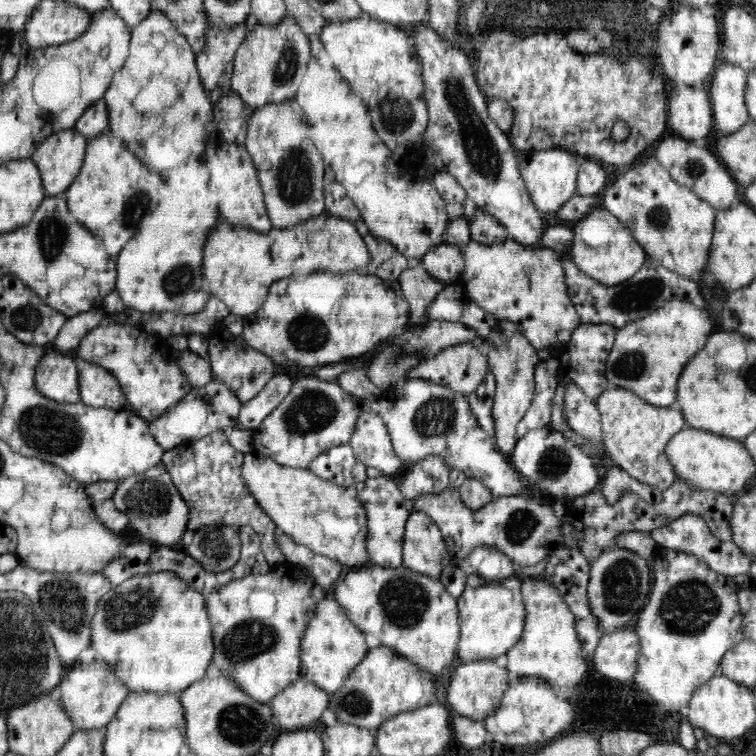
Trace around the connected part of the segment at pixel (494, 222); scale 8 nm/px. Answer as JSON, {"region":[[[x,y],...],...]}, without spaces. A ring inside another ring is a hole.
{"region":[[[480,208],[471,216],[469,231],[471,241],[484,245],[504,243],[509,235],[498,219]]]}

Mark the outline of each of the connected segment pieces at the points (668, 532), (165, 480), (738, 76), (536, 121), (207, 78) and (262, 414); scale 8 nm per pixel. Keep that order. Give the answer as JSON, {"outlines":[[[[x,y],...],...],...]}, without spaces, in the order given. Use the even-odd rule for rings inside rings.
{"outlines":[[[[682,514],[670,520],[668,524],[656,528],[650,532],[650,536],[655,540],[658,547],[682,551],[702,559],[714,572],[724,576],[738,576],[749,572],[751,560],[746,554],[739,550],[734,541],[724,542],[714,536],[706,521],[696,514]]],[[[161,462],[146,469],[146,472],[119,481],[110,499],[115,508],[127,516],[130,526],[136,532],[140,532],[141,538],[158,542],[158,547],[176,544],[182,540],[189,517],[189,508],[183,502],[182,495],[175,487],[170,473],[166,472]]],[[[720,59],[708,88],[713,123],[720,134],[734,133],[750,120],[745,104],[747,71]]],[[[531,30],[530,33],[492,32],[479,51],[476,73],[478,86],[487,100],[506,100],[514,110],[514,124],[508,134],[516,151],[526,153],[546,149],[564,149],[594,158],[608,165],[630,165],[649,145],[665,132],[668,118],[668,98],[664,96],[662,78],[646,72],[640,62],[622,64],[604,54],[580,54],[568,43],[562,32]],[[624,121],[630,125],[631,136],[623,142],[612,140],[613,124]]],[[[245,22],[229,31],[216,31],[216,28],[206,31],[205,47],[195,59],[204,92],[212,105],[219,102],[222,92],[229,86],[235,50],[248,33]]],[[[275,375],[252,400],[241,406],[237,426],[244,430],[255,430],[290,392],[293,384],[294,381],[288,376]]]]}

